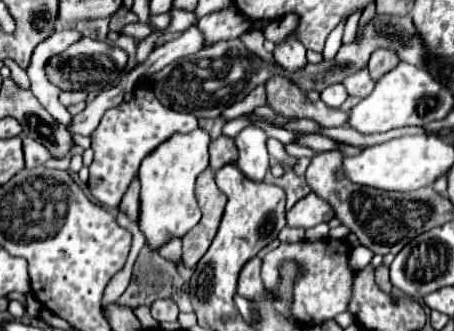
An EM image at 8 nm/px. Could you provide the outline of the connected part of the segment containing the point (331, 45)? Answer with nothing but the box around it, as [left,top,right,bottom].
[323,25,343,61]

